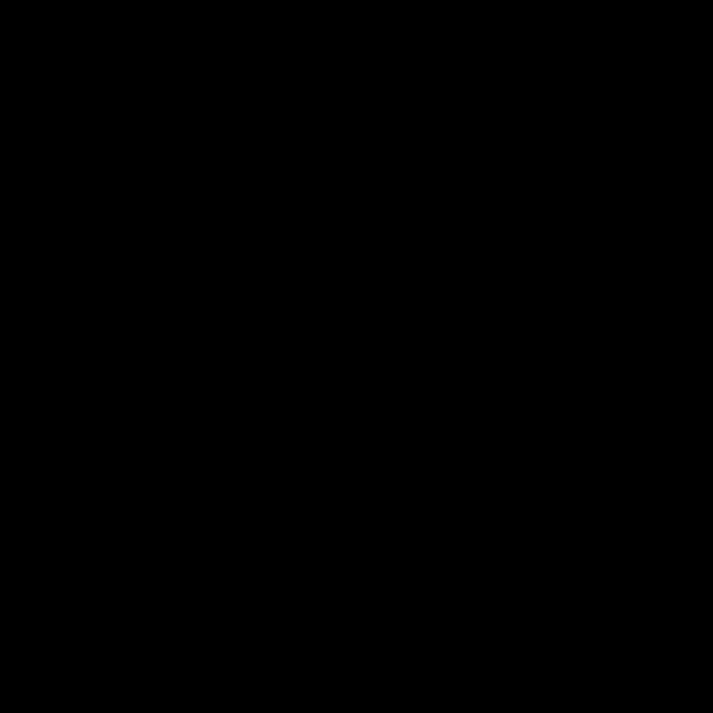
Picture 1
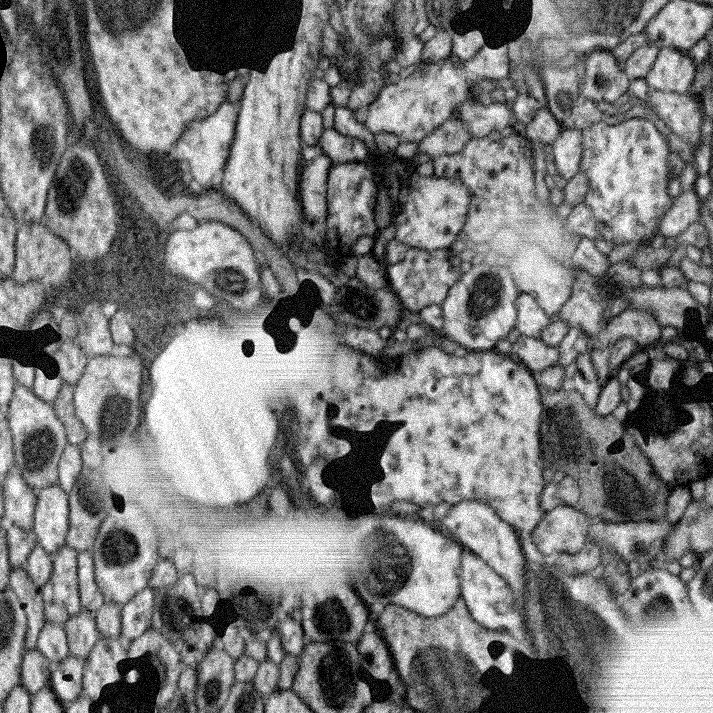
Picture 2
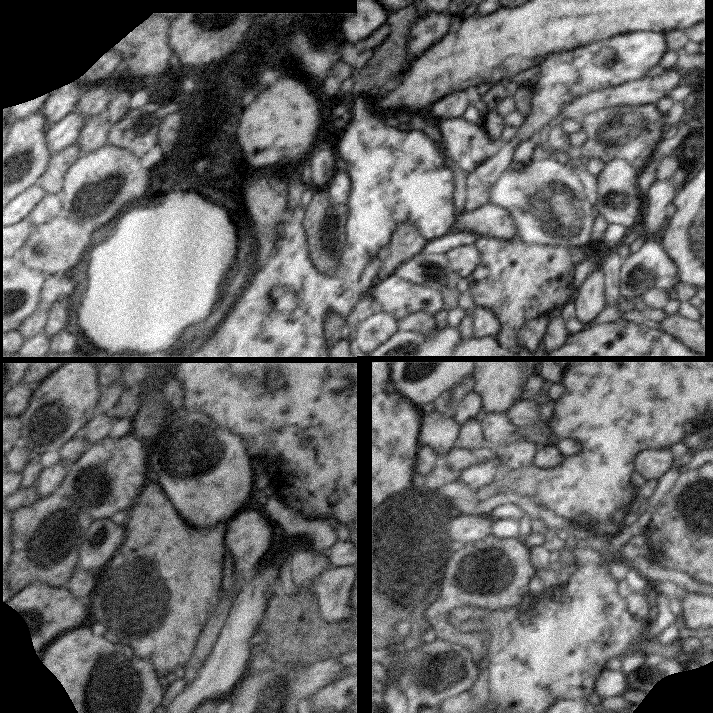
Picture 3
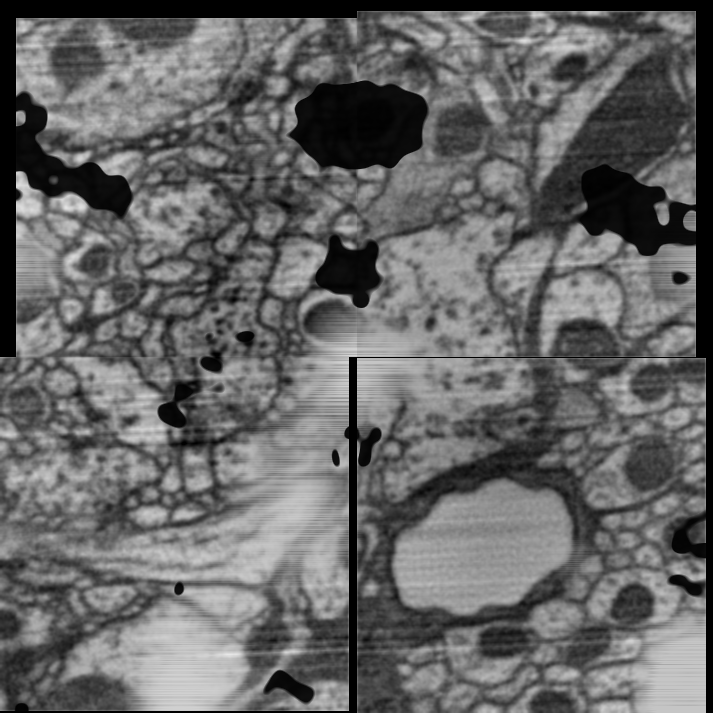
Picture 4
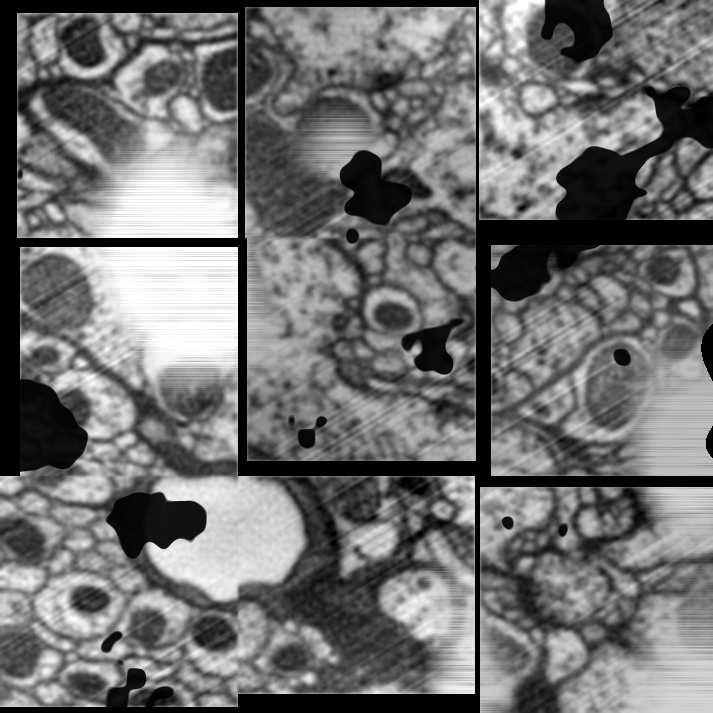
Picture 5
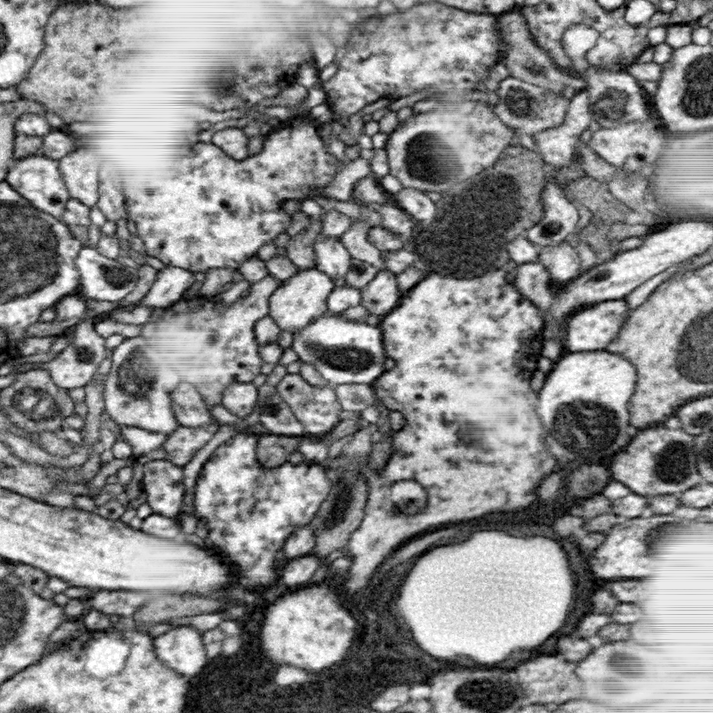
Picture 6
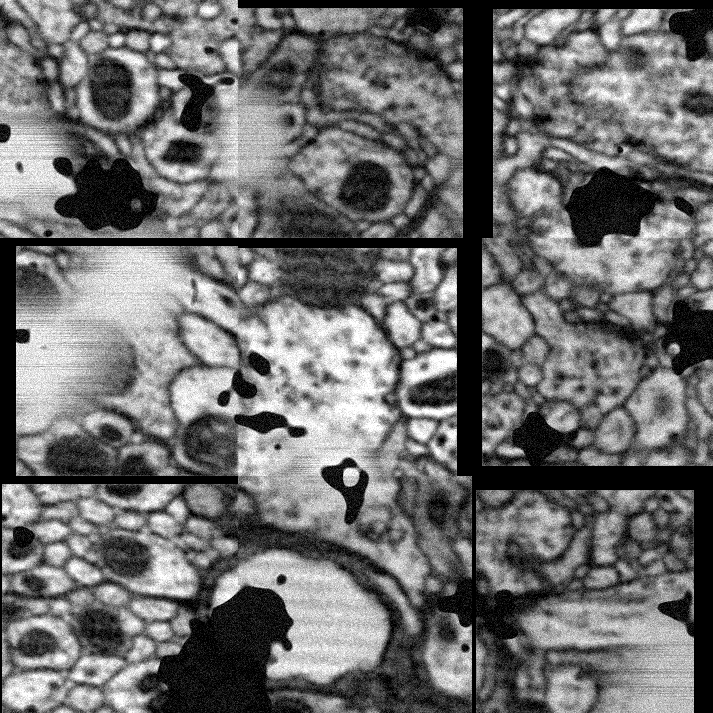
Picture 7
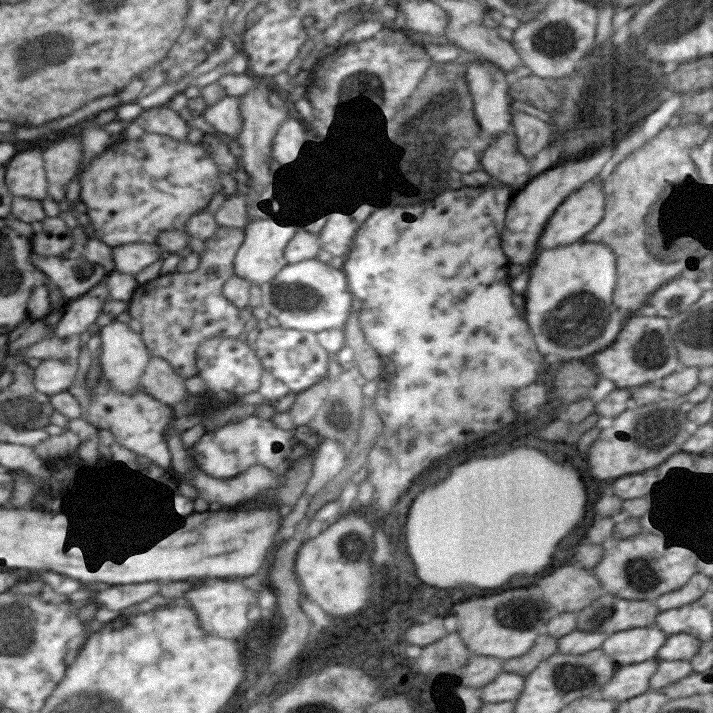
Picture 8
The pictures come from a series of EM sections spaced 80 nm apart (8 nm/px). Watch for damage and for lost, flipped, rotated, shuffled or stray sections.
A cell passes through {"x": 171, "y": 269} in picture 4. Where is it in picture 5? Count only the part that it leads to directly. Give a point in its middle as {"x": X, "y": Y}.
{"x": 612, "y": 296}

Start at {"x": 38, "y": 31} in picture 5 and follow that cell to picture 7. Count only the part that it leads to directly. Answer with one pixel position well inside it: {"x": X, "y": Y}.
{"x": 73, "y": 65}

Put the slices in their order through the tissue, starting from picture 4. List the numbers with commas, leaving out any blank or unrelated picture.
4, 2, 8, 7, 6, 3, 5

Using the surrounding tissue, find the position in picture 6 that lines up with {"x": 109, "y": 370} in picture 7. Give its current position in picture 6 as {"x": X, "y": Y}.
{"x": 701, "y": 358}

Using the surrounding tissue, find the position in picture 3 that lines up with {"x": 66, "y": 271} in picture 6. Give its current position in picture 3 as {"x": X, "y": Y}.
{"x": 682, "y": 251}

